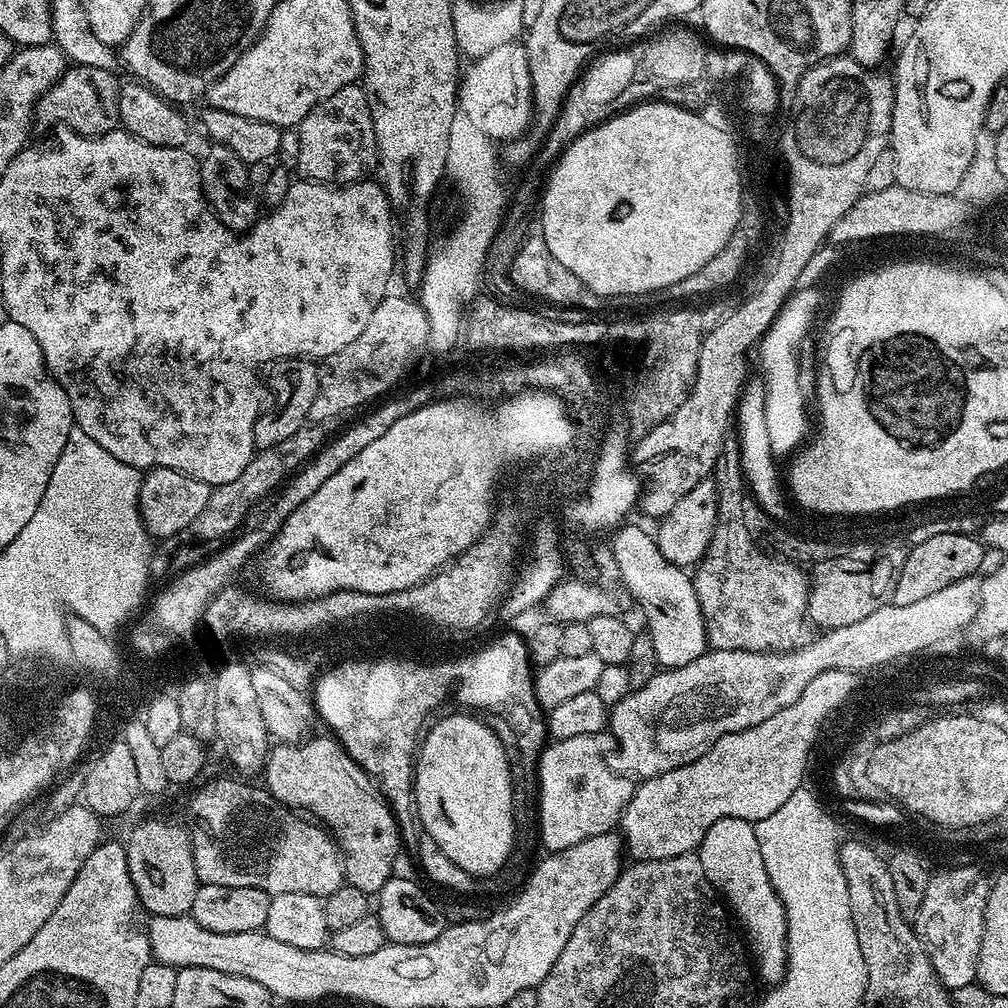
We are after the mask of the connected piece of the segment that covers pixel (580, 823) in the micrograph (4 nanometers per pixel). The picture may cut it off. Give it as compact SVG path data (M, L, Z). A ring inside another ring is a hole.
M607 735L566 738L549 743L540 755L540 840L549 853L561 852L586 838L594 838L603 832L613 831L620 823L624 808L632 801L634 784L627 775L614 770L611 763L604 761L604 751L610 748Z

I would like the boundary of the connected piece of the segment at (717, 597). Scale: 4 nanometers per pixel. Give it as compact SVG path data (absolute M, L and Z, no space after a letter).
M725 439L716 460L714 483L719 493L716 528L703 559L695 565L692 585L698 594L698 606L702 610L708 643L712 648L746 652L792 652L804 647L814 636L813 625L808 619L810 576L801 565L785 560L771 551L763 552L752 541L752 532L744 525L746 481L740 451L735 439Z

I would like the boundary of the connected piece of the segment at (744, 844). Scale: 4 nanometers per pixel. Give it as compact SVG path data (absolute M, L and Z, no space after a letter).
M722 818L714 822L714 826L710 826L710 830L706 830L702 838L698 855L702 862L702 870L706 870L706 878L717 893L727 901L730 908L732 903L731 911L734 916L736 911L742 932L744 927L743 935L754 957L759 979L761 976L768 986L779 984L784 978L785 968L788 967L788 919L786 910L766 874L762 852L758 850L755 823L742 818Z

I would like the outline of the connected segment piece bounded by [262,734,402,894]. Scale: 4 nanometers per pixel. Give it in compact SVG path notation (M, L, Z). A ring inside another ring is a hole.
M316 734L299 744L277 743L263 766L263 783L277 802L307 814L331 832L344 857L347 883L379 894L397 871L396 855L402 852L400 826L372 777L344 751L339 740L328 736Z

